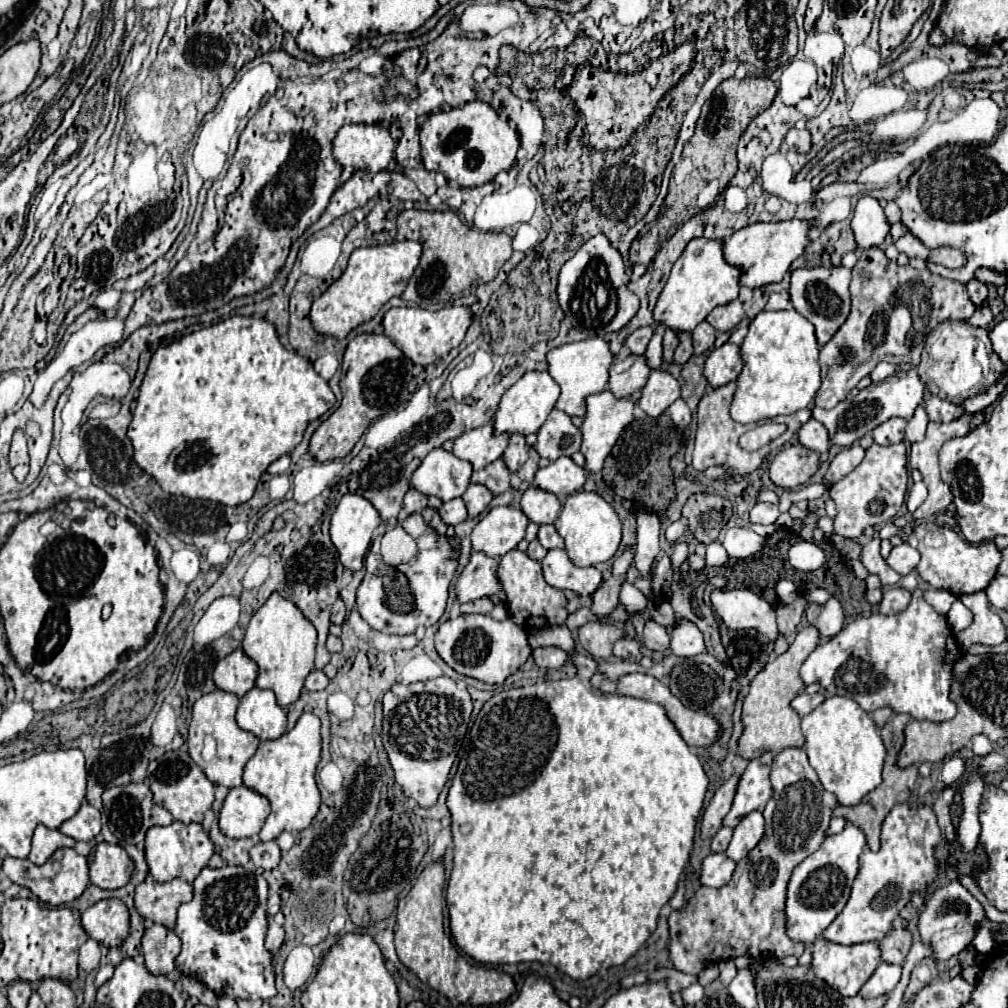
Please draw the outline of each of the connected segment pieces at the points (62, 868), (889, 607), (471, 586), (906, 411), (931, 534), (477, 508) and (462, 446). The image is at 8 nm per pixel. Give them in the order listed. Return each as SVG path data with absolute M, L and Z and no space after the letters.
M58 849L44 865L36 867L34 863L30 863L28 859L14 859L14 857L6 857L2 861L2 871L4 875L12 881L18 883L26 889L30 889L42 903L48 903L52 907L60 907L60 905L68 905L74 899L78 899L86 885L88 885L88 863L86 857L78 855L74 849Z
M890 587L882 595L882 601L878 605L878 611L882 615L898 615L898 613L902 613L908 607L910 597L912 597L910 591L902 589L902 587Z
M472 553L468 565L458 575L456 601L468 603L480 597L498 595L504 603L507 603L506 595L502 593L502 587L496 579L496 565L498 565L498 559L486 557L484 553Z
M910 367L908 371L896 371L892 377L870 385L862 389L854 399L840 401L832 409L820 409L812 407L812 417L820 421L830 435L830 441L840 445L840 447L850 447L856 439L864 437L868 431L872 431L876 425L892 419L892 417L902 417L906 421L912 419L914 409L924 401L924 383L918 377L916 369Z
M932 521L918 523L908 537L908 543L920 551L922 559L916 567L918 575L930 583L934 589L946 589L954 595L976 593L988 587L992 577L996 575L996 567L1000 563L1000 551L996 549L994 541L984 543L966 543L956 531L938 527Z
M472 483L472 485L468 485L462 499L464 499L466 509L468 509L468 519L474 519L488 507L488 503L492 501L492 493L486 487Z
M488 423L460 435L454 441L452 453L458 455L458 459L466 459L474 467L474 471L480 471L482 467L502 457L506 445L508 435L494 435L492 423Z

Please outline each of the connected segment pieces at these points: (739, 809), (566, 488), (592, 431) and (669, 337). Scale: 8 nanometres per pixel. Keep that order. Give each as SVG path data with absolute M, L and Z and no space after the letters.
M764 753L762 757L750 761L750 765L740 777L738 791L736 791L730 813L724 817L724 825L736 827L744 815L752 811L764 811L772 795L772 785L768 779L772 759L774 759L772 753Z
M562 457L552 461L548 467L538 469L538 473L532 479L532 487L538 487L542 491L550 491L558 497L566 497L574 491L578 491L586 481L586 471L570 457Z
M602 391L602 393L590 395L590 397L586 399L586 409L588 409L588 413L586 413L584 423L582 423L582 427L580 427L582 437L584 437L580 451L582 451L582 455L586 457L586 465L584 465L586 471L598 473L598 471L602 469L602 463L604 463L604 459L608 457L608 453L610 453L612 445L616 443L618 435L620 435L622 429L634 419L634 417L632 417L632 409L634 409L634 405L636 405L638 395L640 395L640 393L634 393L634 395L628 397L628 399L616 399L610 391Z
M668 329L668 331L664 333L664 343L662 343L662 349L664 349L664 361L670 361L670 359L672 359L674 349L678 347L678 343L680 343L678 335L676 335L674 331Z

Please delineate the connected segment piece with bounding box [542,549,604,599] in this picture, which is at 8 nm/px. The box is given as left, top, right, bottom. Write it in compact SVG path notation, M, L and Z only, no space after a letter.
M550 549L542 561L544 579L560 591L574 591L582 599L590 597L604 579L596 567L576 567L564 549Z

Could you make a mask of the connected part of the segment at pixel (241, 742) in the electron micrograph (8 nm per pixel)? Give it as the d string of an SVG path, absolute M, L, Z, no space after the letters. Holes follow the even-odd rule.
M216 689L210 695L204 695L202 699L198 699L198 703L194 703L192 721L190 721L190 735L188 735L188 753L190 753L190 757L204 769L206 777L214 785L226 785L230 789L242 785L244 765L254 755L254 751L260 743L258 737L254 737L248 731L242 731L236 725L236 721L234 721L236 707L238 707L238 697L234 693L226 693L226 691ZM206 737L212 737L216 741L216 755L210 761L202 759L202 755L200 755Z

